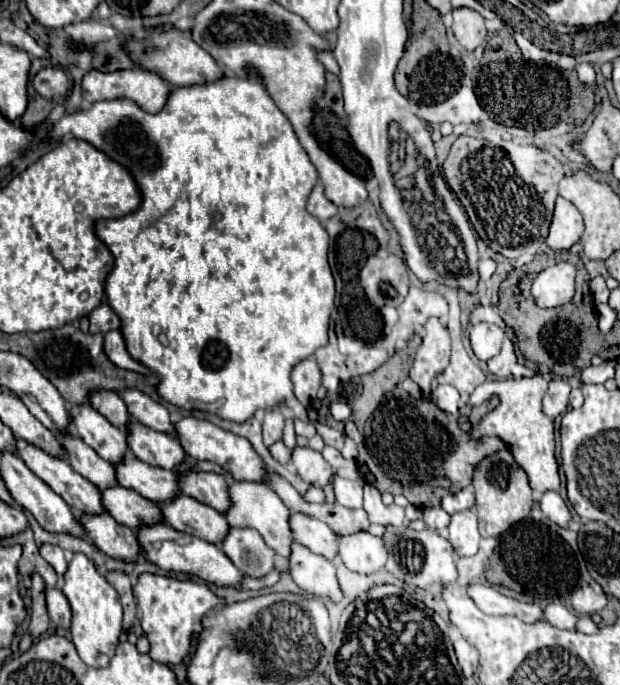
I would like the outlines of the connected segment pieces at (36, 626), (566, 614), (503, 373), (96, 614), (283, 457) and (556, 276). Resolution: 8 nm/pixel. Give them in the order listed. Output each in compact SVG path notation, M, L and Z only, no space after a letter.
M37 572L31 574L29 594L31 594L31 622L27 628L29 634L25 634L19 644L21 652L25 652L31 646L31 642L49 628L49 616L47 616L47 608L45 608L45 582Z
M558 600L552 601L544 608L543 618L555 628L563 628L563 630L577 630L577 622L579 622L579 616L575 612L569 612L569 608Z
M505 338L503 346L501 346L501 352L487 362L487 368L489 368L489 374L495 376L495 378L531 377L536 374L536 371L517 364L513 342L509 338Z
M75 554L69 562L69 570L65 572L63 594L67 596L73 620L71 620L71 642L75 644L81 660L93 668L105 668L119 644L121 634L121 602L117 590L97 572L95 564L85 554Z
M277 440L273 446L269 446L269 452L271 452L271 456L273 456L277 462L281 462L281 464L287 464L287 462L289 462L291 450L285 448L285 444L283 444L281 440Z
M571 264L545 268L533 282L533 298L541 308L555 308L571 302L575 294L575 270Z

